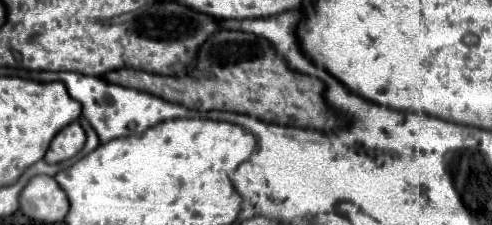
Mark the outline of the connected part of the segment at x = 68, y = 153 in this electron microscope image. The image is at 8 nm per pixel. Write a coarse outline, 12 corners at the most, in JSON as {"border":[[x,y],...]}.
{"border":[[79,122],[65,126],[51,142],[45,162],[73,158],[85,144]]}

